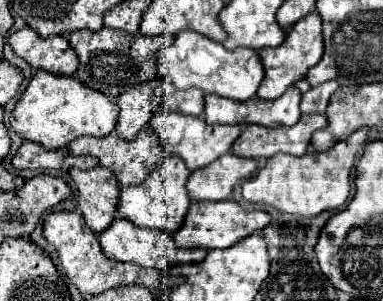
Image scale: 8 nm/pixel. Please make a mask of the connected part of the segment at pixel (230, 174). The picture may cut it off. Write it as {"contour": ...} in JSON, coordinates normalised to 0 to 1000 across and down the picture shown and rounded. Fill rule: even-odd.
{"contour":[[[590,508],[496,581],[486,608],[491,648],[501,668],[595,661],[616,608],[663,585],[668,545],[663,528],[621,528],[611,508]]]}

